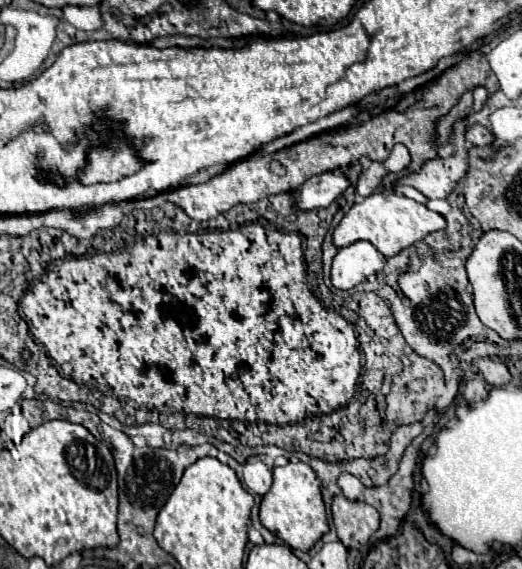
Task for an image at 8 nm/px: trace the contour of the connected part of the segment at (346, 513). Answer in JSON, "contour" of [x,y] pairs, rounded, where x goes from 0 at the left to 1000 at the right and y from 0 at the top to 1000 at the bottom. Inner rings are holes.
{"contour":[[[648,868],[636,882],[636,914],[651,953],[663,963],[697,963],[724,931],[728,903],[701,882],[670,882]]]}

